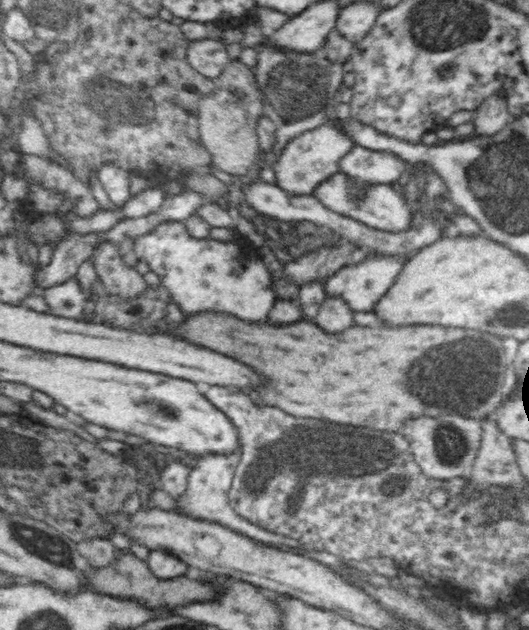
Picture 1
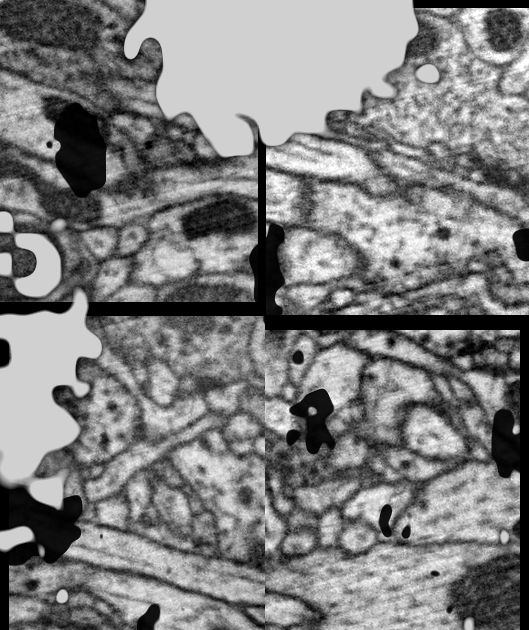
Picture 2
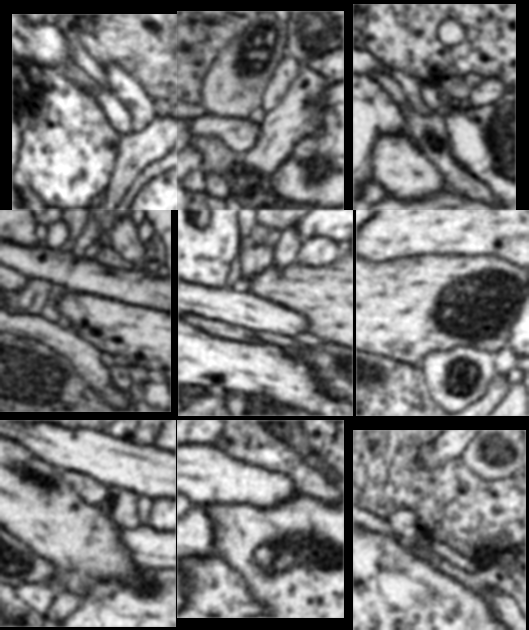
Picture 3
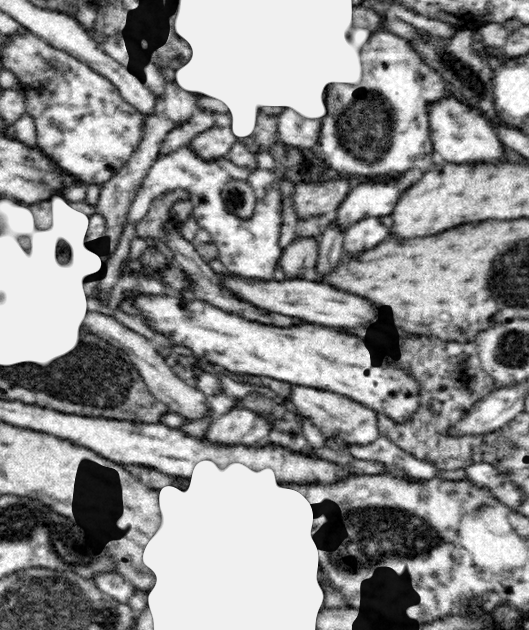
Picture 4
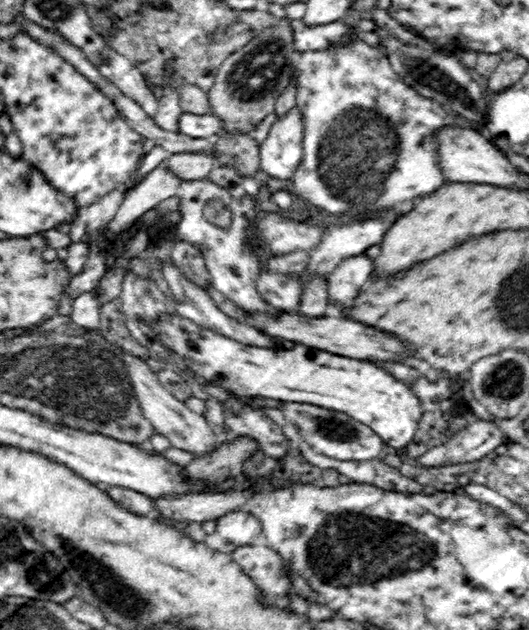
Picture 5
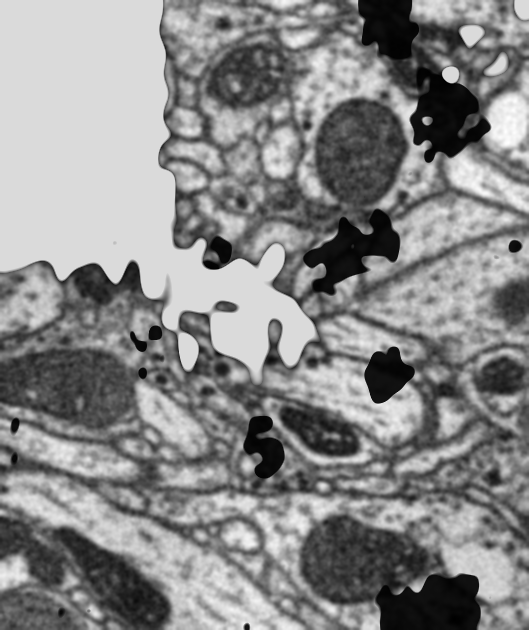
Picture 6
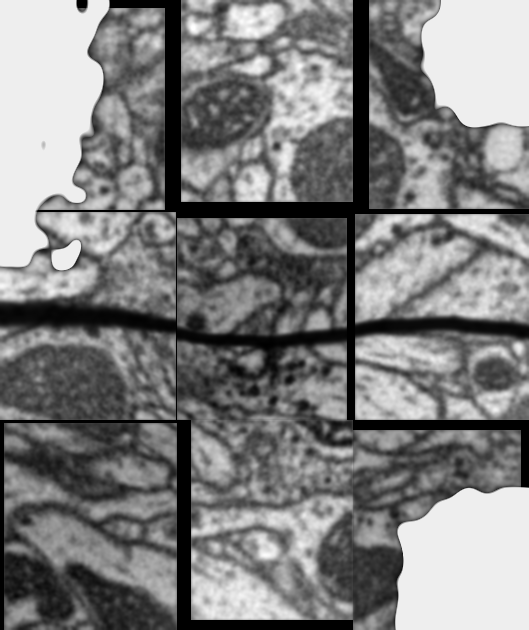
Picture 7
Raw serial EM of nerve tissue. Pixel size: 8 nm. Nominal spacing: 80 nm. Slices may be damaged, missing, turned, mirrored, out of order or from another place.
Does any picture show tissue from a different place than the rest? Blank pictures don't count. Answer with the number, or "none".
none

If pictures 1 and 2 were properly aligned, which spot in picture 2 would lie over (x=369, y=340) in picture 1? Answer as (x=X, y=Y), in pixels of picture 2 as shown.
(x=399, y=556)

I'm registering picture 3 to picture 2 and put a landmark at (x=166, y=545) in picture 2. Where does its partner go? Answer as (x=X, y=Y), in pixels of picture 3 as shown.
(x=115, y=262)

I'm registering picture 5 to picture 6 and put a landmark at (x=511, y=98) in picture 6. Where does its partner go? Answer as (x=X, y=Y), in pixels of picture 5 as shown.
(x=516, y=98)

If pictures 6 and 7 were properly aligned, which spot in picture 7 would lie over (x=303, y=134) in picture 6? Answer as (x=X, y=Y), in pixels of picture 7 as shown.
(x=281, y=162)

